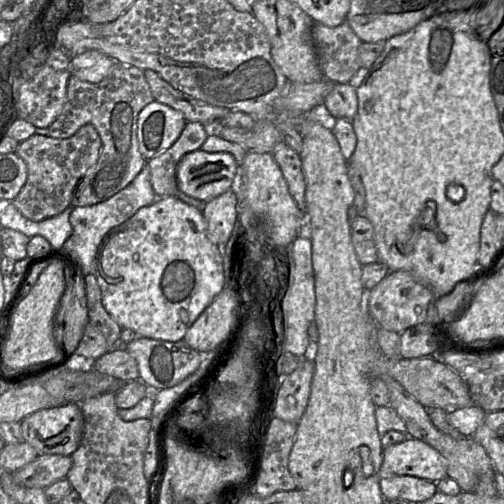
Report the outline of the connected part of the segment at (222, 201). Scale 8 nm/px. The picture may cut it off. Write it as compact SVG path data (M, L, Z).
M232 190L206 202L203 216L209 240L223 248L230 238L237 218L237 198Z

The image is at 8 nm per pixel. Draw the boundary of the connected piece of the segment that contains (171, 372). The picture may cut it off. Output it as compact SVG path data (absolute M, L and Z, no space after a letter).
M137 337L126 345L127 352L136 360L139 380L151 391L171 388L195 372L200 363L200 352L192 349L183 340L169 342L144 337Z

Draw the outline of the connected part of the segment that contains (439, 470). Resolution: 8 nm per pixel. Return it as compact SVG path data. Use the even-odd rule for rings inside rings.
M411 436L382 450L379 478L393 476L413 476L434 483L448 477L446 462L440 453Z

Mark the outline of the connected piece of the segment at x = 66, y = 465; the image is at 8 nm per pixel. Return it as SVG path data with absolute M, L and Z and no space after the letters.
M41 454L32 462L12 472L12 476L18 485L45 489L53 482L66 478L71 467L71 456Z

